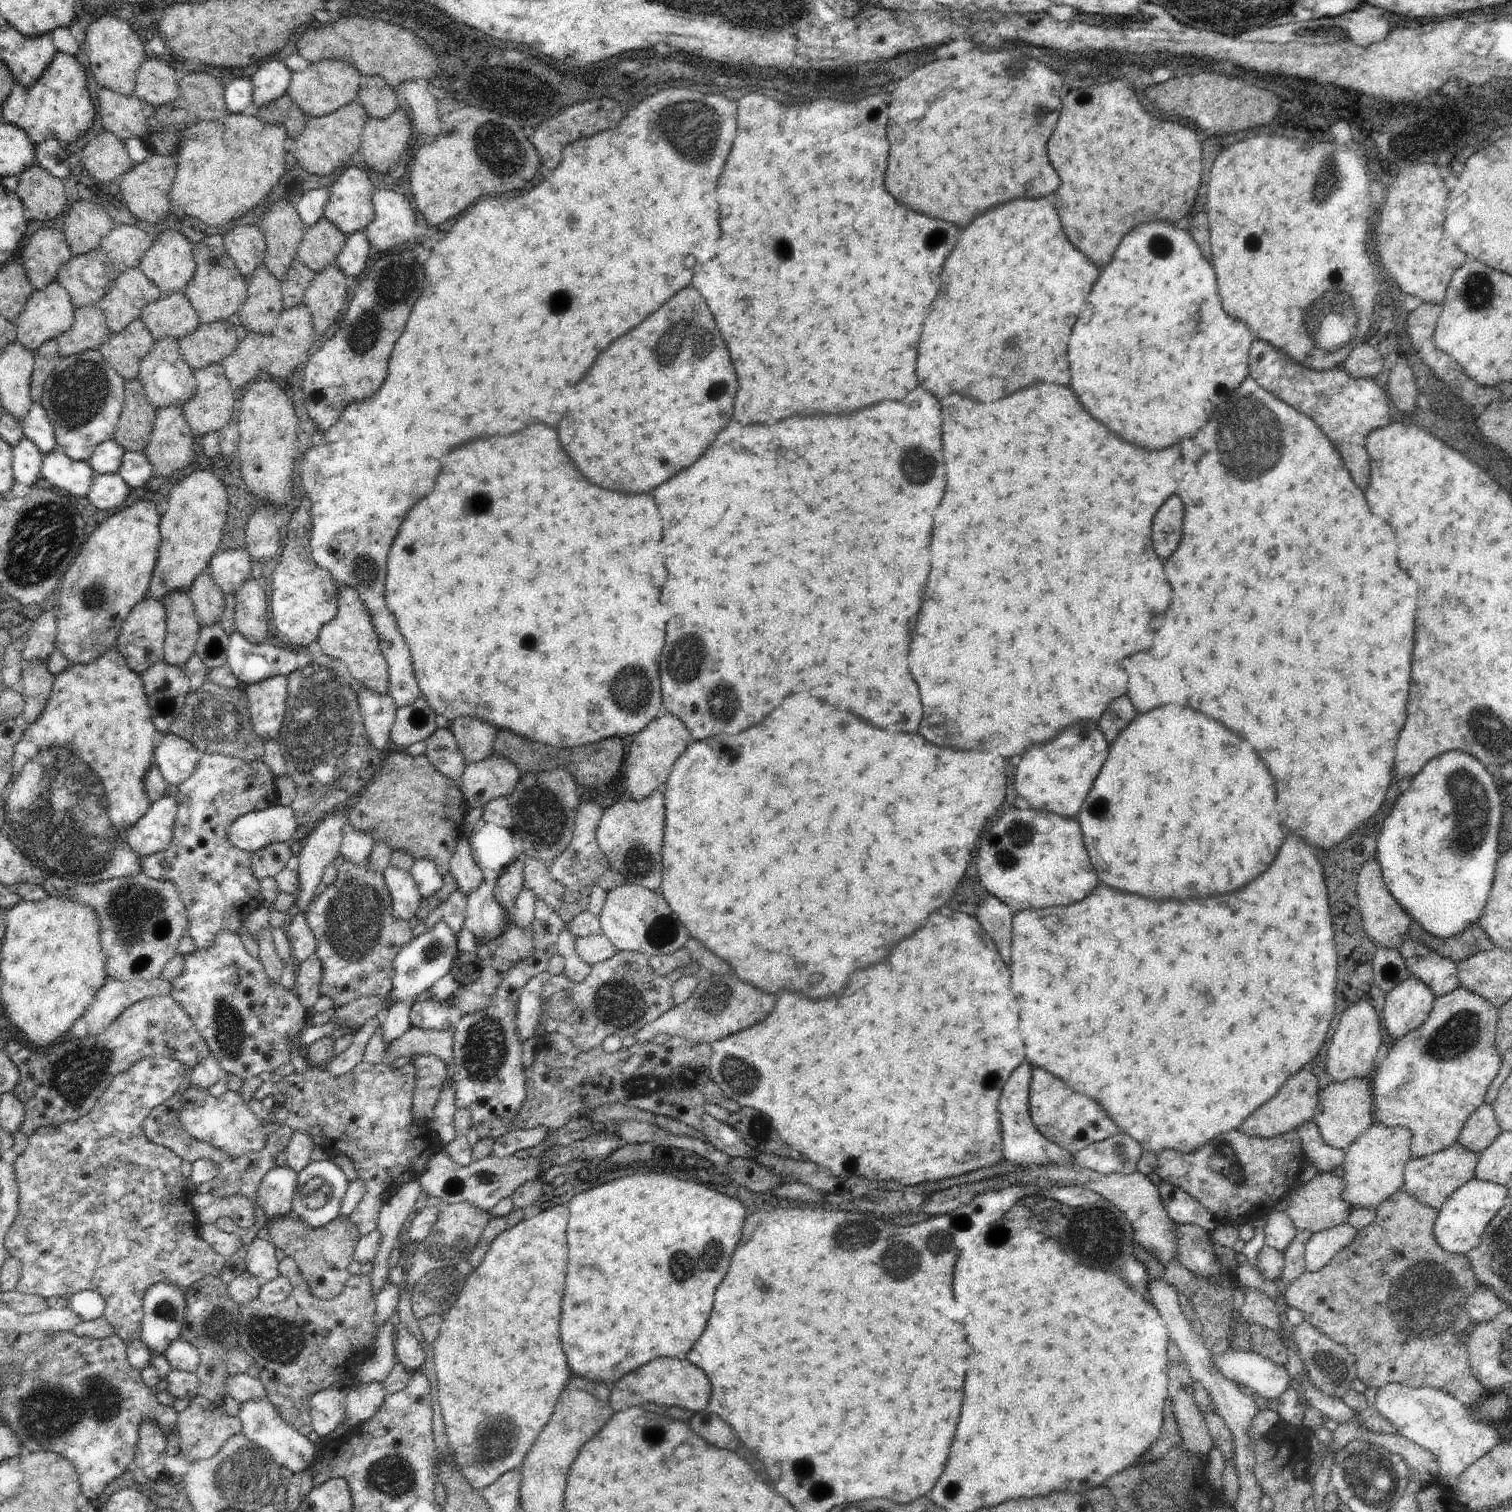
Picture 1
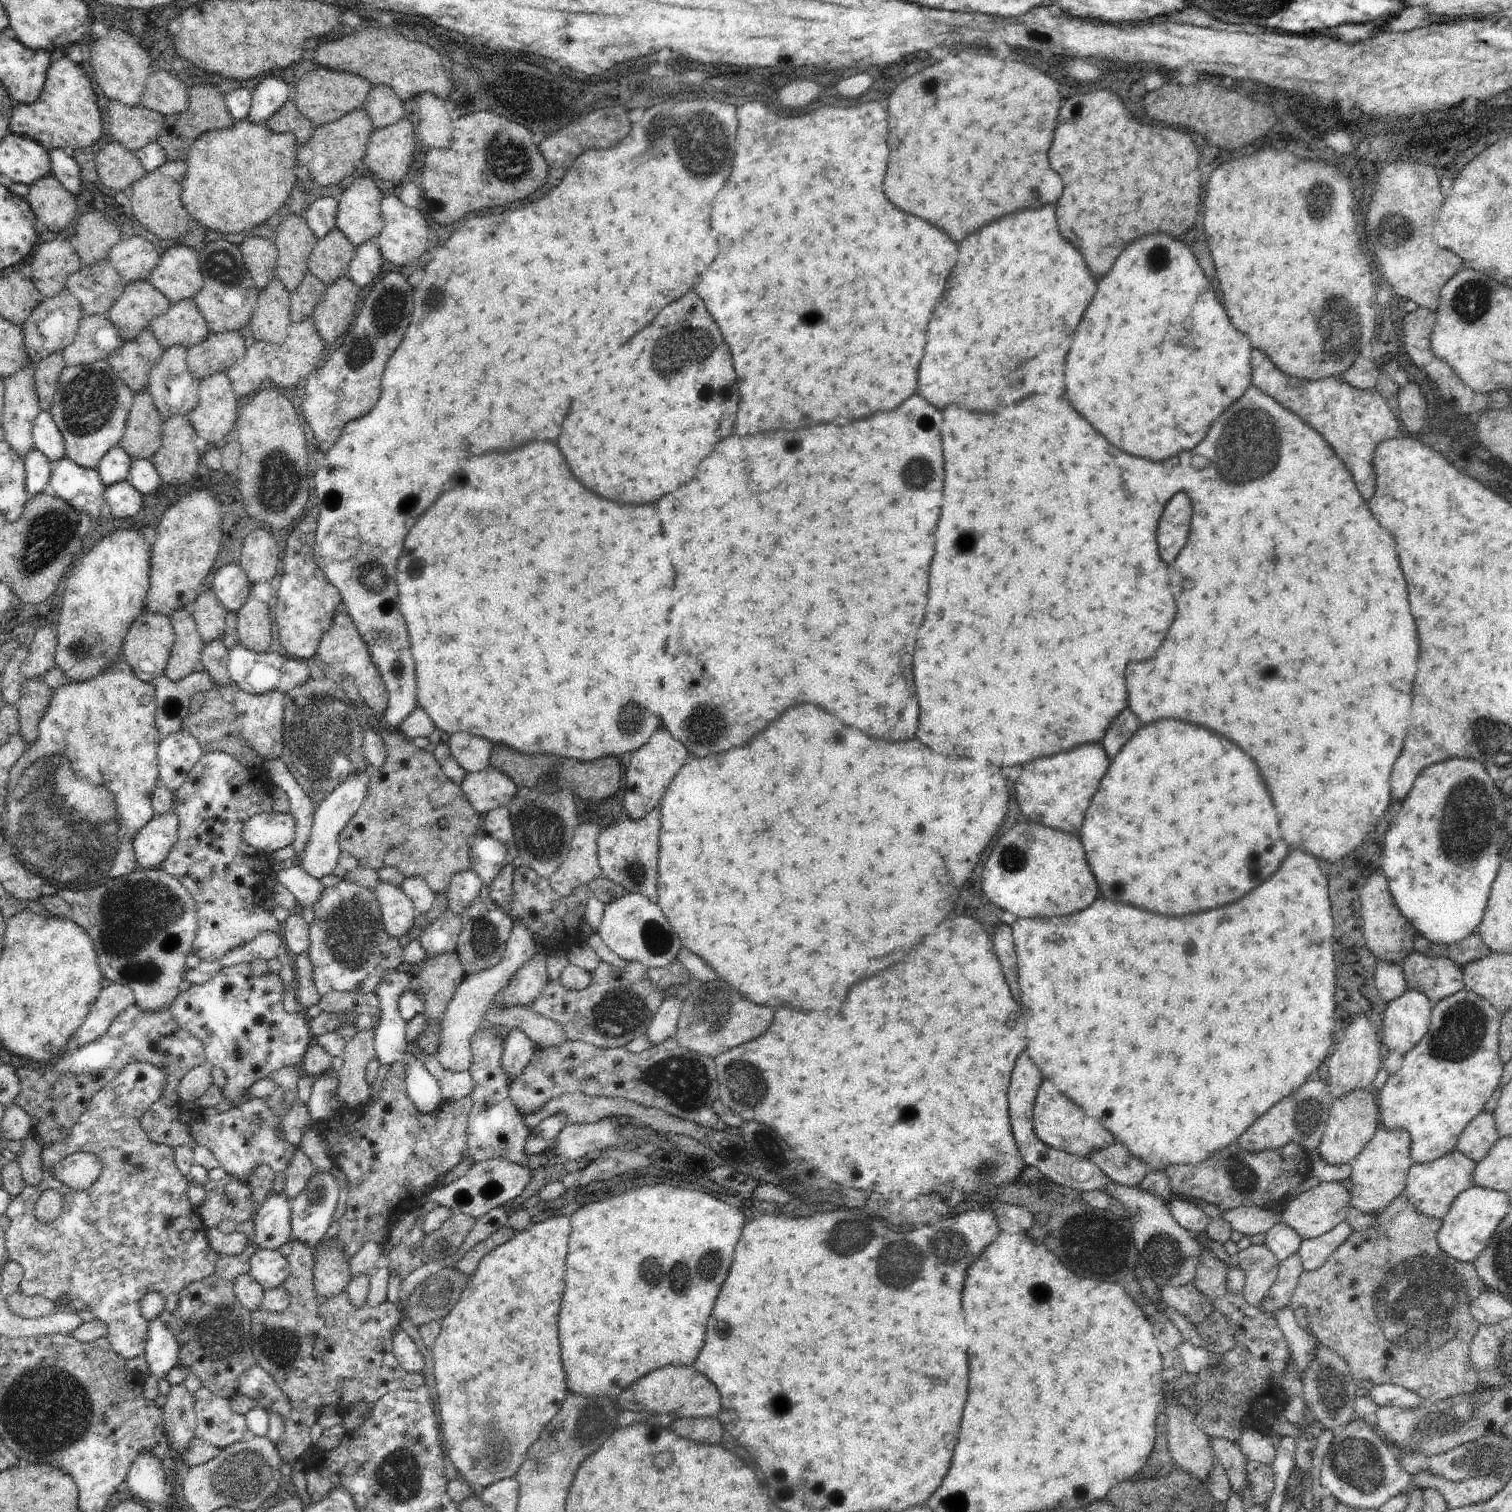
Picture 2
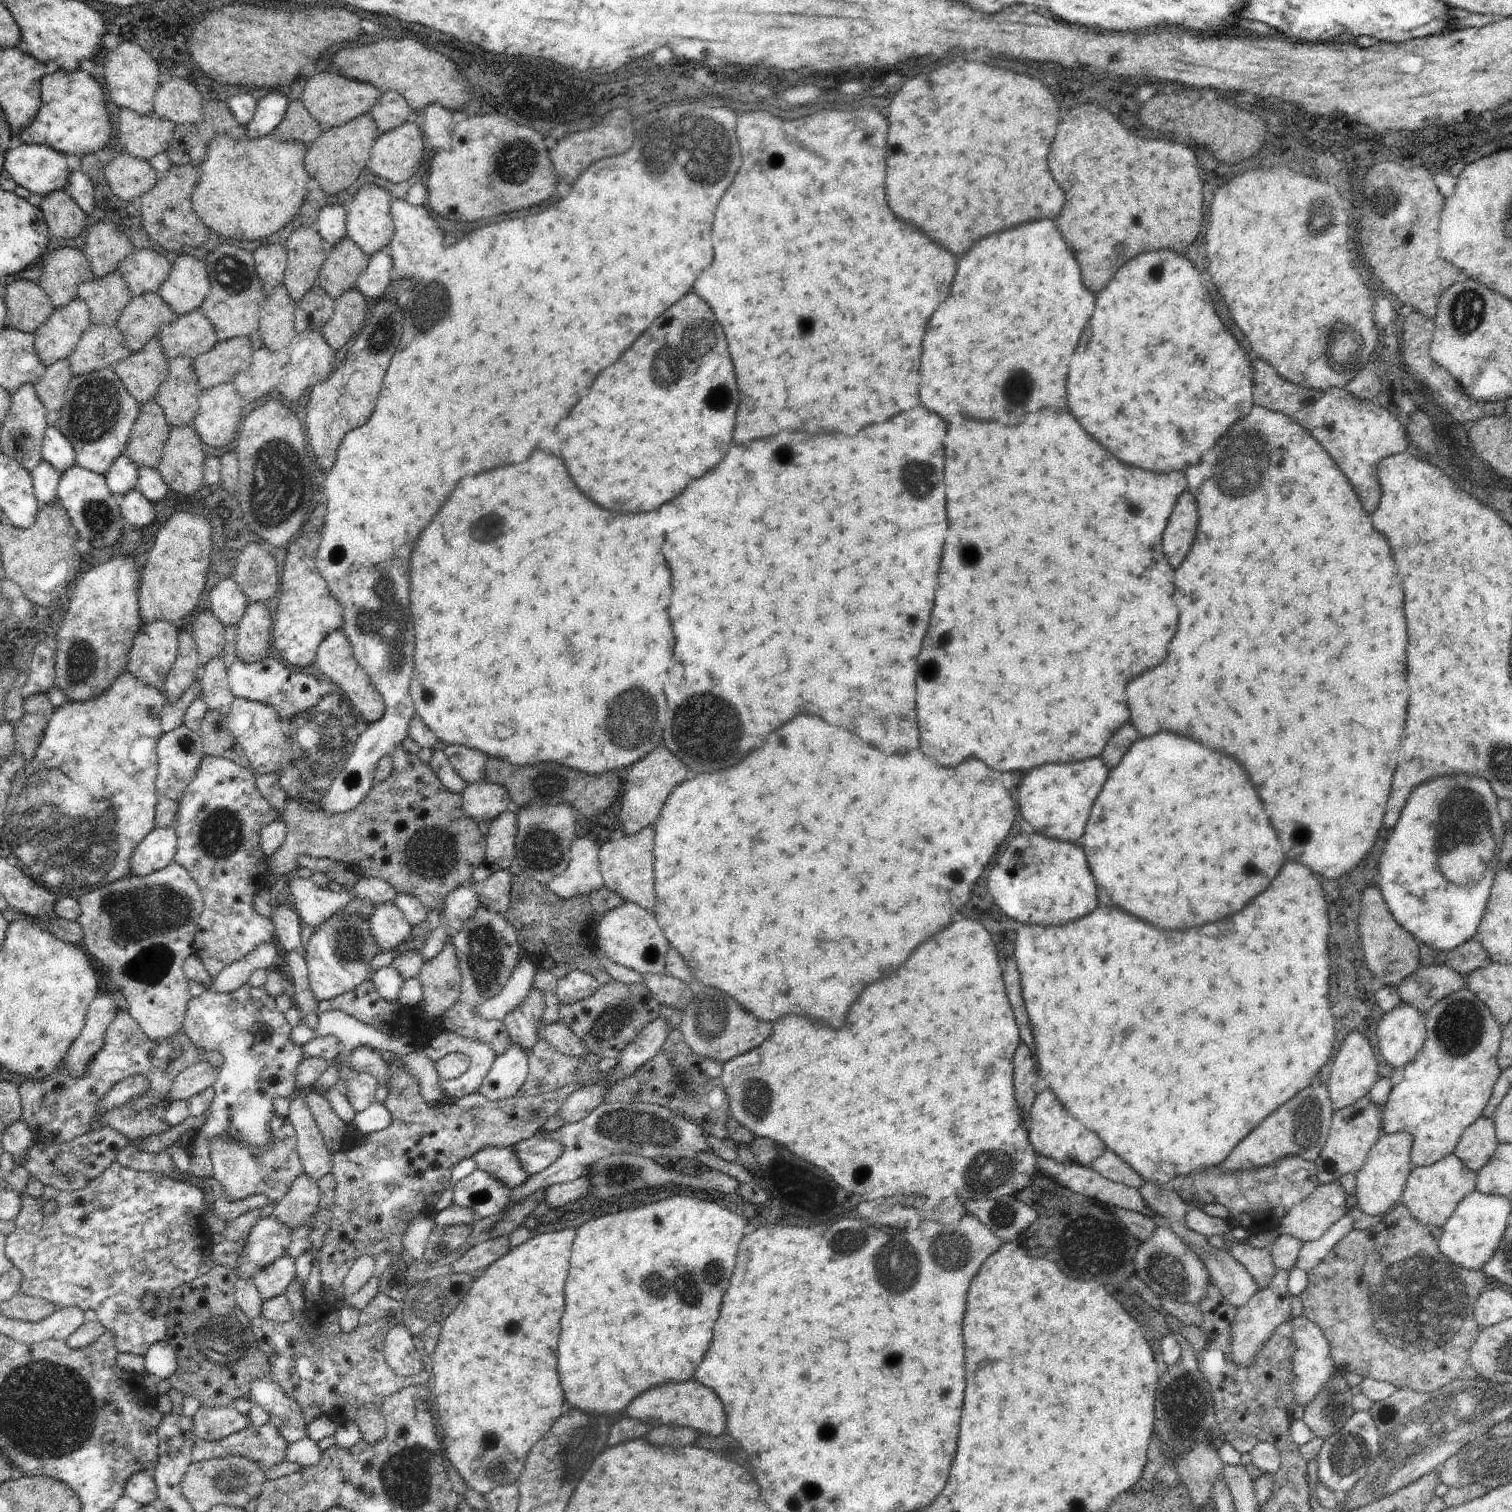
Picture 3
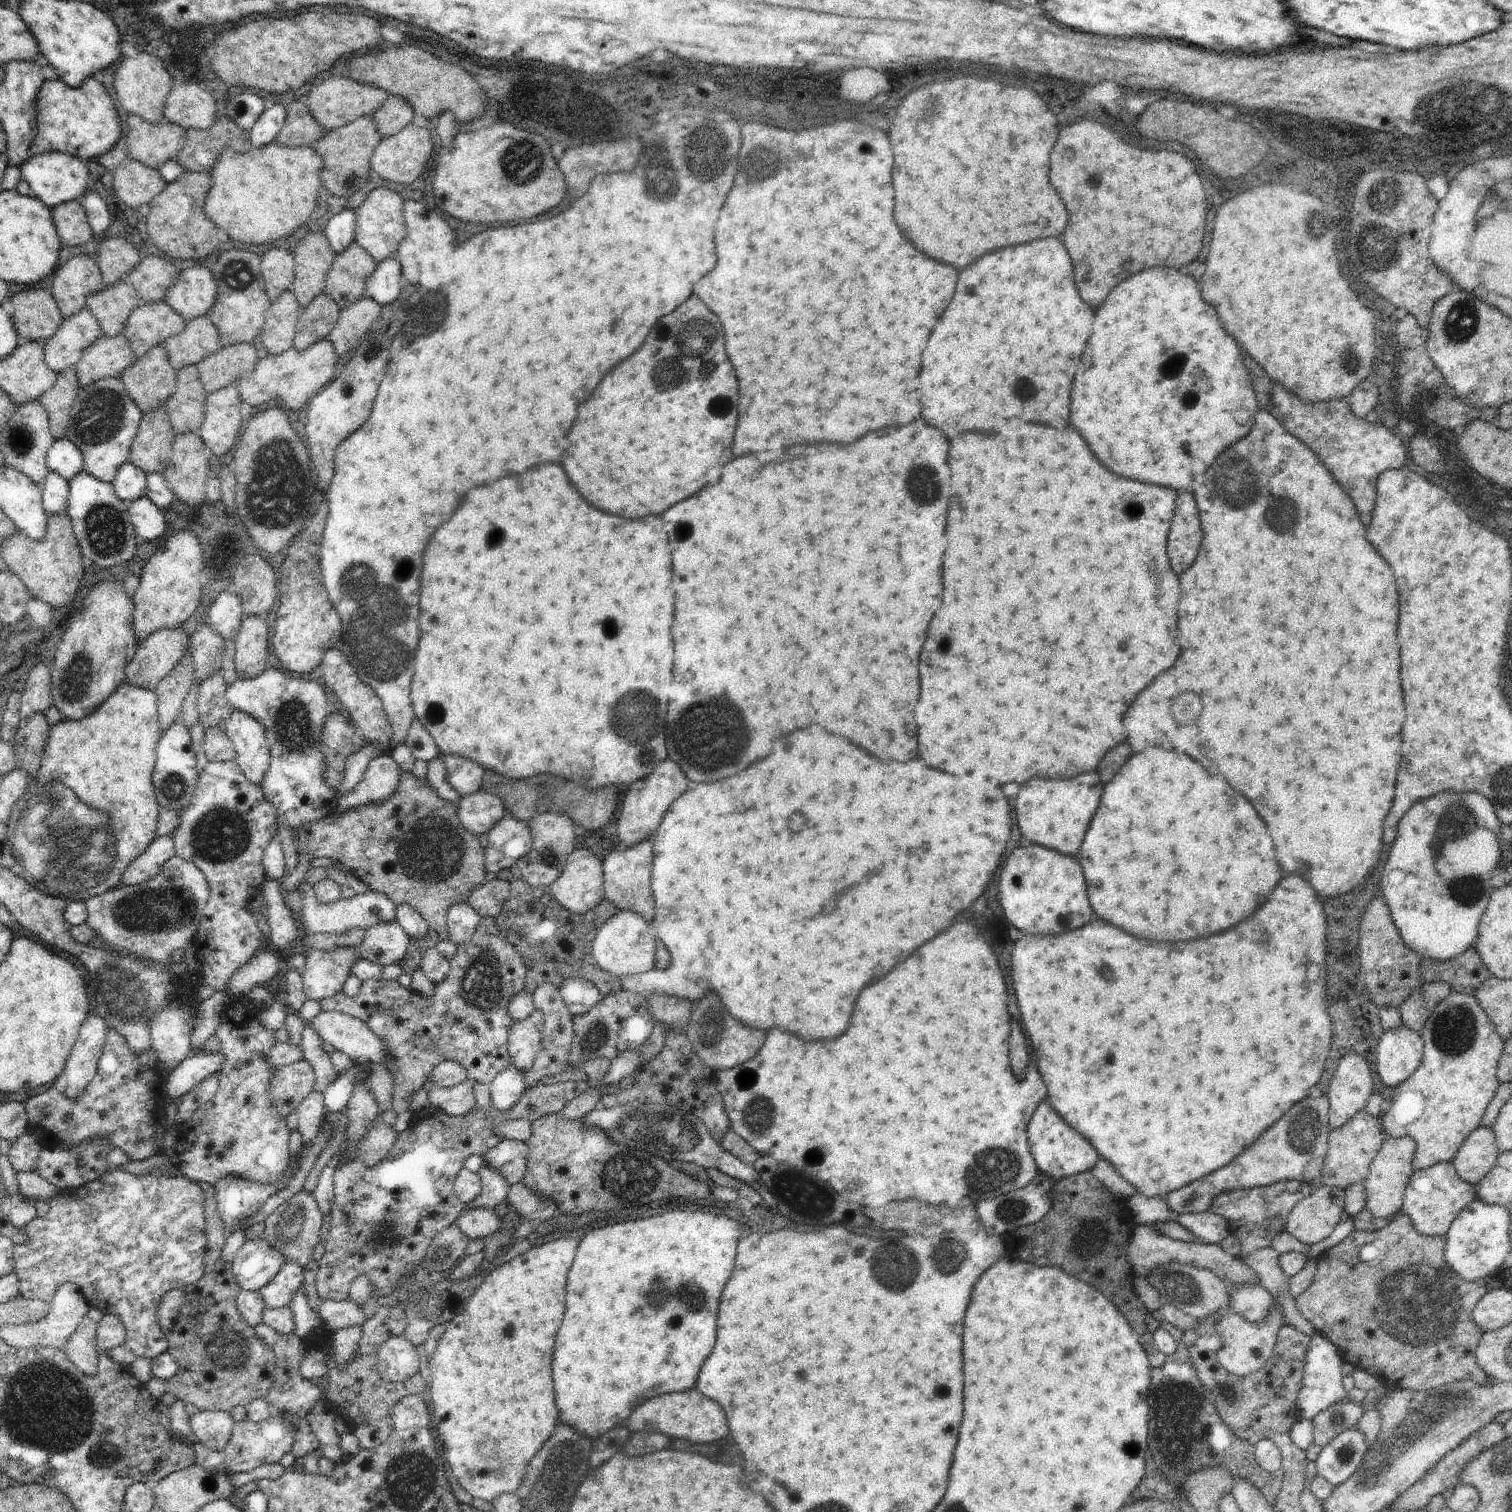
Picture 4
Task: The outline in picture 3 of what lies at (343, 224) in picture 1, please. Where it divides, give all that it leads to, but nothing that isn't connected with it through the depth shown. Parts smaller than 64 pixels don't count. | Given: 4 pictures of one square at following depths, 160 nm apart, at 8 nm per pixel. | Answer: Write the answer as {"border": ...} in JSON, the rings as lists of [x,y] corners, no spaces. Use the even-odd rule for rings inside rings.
{"border":[[[372,182],[366,183],[346,205],[347,237],[351,238],[369,257],[387,248],[395,233],[391,215],[393,196],[389,190]]]}

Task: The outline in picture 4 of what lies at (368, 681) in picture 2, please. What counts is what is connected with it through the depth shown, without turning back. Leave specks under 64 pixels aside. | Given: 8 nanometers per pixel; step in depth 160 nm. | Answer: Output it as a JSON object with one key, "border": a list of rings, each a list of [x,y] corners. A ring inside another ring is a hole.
{"border":[[[336,647],[328,650],[323,656],[317,672],[324,678],[324,684],[336,694],[339,700],[338,704],[344,707],[350,714],[353,725],[365,738],[366,742],[375,747],[380,753],[390,754],[394,749],[389,750],[393,730],[391,729],[391,722],[385,713],[383,702],[370,685],[364,684],[360,680],[358,674],[356,674],[350,662],[348,662],[347,656]]]}

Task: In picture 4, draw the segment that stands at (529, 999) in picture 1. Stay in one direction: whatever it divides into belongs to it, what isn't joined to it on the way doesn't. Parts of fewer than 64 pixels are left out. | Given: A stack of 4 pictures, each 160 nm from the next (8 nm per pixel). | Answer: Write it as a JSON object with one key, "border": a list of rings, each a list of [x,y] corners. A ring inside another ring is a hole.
{"border":[[[508,1065],[488,1085],[492,1108],[500,1112],[509,1111],[527,1088],[523,1073],[514,1065]]]}

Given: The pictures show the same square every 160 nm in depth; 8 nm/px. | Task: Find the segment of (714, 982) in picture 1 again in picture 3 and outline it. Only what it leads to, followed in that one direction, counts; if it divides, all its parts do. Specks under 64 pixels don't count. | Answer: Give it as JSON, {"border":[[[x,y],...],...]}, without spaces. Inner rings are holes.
{"border":[[[703,987],[683,1010],[678,1028],[683,1039],[696,1053],[709,1059],[724,1062],[746,1054],[760,1046],[772,1032],[772,1024],[764,1024],[754,1016],[746,1014],[740,1004],[716,987]]]}

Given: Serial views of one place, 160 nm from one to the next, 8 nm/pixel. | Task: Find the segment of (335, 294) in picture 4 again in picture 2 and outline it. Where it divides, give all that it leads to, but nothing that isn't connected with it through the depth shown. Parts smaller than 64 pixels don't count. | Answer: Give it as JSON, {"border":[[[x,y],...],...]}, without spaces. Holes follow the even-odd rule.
{"border":[[[334,227],[316,243],[308,261],[308,268],[329,287],[339,278],[347,276],[348,265],[356,251],[357,248],[348,237],[338,227]]]}

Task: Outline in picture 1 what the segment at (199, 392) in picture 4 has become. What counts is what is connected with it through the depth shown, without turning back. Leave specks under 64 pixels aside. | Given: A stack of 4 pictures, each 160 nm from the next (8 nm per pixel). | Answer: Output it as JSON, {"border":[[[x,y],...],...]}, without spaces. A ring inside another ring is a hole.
{"border":[[[166,337],[155,341],[152,352],[141,362],[136,379],[144,386],[148,400],[156,409],[170,405],[181,407],[196,394],[197,382],[195,376],[192,374],[191,368],[181,357],[179,340],[174,337]]]}

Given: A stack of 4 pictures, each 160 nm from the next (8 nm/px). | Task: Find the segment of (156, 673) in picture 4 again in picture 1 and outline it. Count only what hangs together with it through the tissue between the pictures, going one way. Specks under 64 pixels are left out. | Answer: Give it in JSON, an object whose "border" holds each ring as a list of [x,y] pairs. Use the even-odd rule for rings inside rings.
{"border":[[[147,597],[139,602],[123,622],[117,640],[116,649],[125,658],[126,664],[138,674],[142,674],[157,662],[163,660],[165,641],[166,611],[162,602]]]}

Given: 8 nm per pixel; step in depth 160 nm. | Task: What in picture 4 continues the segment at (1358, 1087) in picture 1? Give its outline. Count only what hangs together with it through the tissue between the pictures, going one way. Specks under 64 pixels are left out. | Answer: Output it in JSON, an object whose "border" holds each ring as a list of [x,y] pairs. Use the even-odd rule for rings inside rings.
{"border":[[[1362,1109],[1344,1126],[1334,1129],[1329,1134],[1329,1149],[1321,1170],[1320,1181],[1324,1185],[1346,1190],[1349,1186],[1364,1182],[1369,1173],[1369,1166],[1382,1143],[1390,1138],[1382,1128],[1382,1117],[1375,1117]]]}

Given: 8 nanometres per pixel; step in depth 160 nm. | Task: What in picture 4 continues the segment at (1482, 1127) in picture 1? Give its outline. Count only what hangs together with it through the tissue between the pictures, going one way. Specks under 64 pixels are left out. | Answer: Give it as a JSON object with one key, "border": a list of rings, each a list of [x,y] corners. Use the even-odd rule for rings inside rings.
{"border":[[[1480,1125],[1462,1143],[1452,1163],[1461,1179],[1477,1186],[1494,1168],[1499,1155],[1495,1132]]]}

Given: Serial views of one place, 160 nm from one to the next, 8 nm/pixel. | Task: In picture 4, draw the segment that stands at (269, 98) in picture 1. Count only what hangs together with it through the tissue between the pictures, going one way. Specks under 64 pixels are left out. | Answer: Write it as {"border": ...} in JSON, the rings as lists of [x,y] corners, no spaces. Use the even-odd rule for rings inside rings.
{"border":[[[269,104],[269,107],[249,130],[250,142],[254,149],[275,141],[275,138],[284,126],[286,115],[286,108],[282,105]]]}

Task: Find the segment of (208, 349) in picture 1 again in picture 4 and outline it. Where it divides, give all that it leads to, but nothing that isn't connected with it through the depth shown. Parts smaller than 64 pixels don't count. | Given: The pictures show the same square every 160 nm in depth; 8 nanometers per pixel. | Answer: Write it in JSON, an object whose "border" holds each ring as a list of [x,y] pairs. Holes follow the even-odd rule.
{"border":[[[238,343],[221,348],[199,362],[199,377],[209,395],[247,375],[258,361],[254,343]]]}

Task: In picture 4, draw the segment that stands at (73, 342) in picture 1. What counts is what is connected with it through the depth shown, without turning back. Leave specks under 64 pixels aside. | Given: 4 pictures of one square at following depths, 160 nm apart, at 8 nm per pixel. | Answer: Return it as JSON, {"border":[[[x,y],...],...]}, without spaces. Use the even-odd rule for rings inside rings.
{"border":[[[120,333],[115,337],[103,334],[93,342],[73,366],[81,388],[96,381],[120,377],[121,372],[137,361],[127,338]]]}

